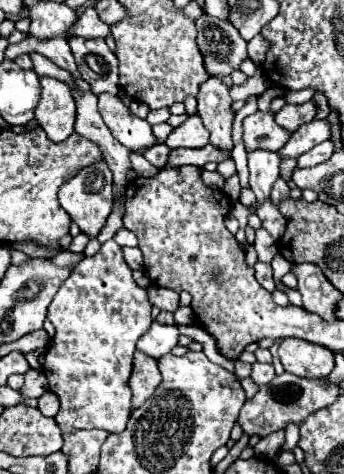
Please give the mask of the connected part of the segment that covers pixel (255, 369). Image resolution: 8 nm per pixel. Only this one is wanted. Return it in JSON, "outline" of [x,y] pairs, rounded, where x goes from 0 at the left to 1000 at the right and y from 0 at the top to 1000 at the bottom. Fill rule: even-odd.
{"outline":[[[738,766],[733,770],[733,800],[744,812],[773,812],[797,800],[797,774],[791,770],[762,770],[762,766]]]}

